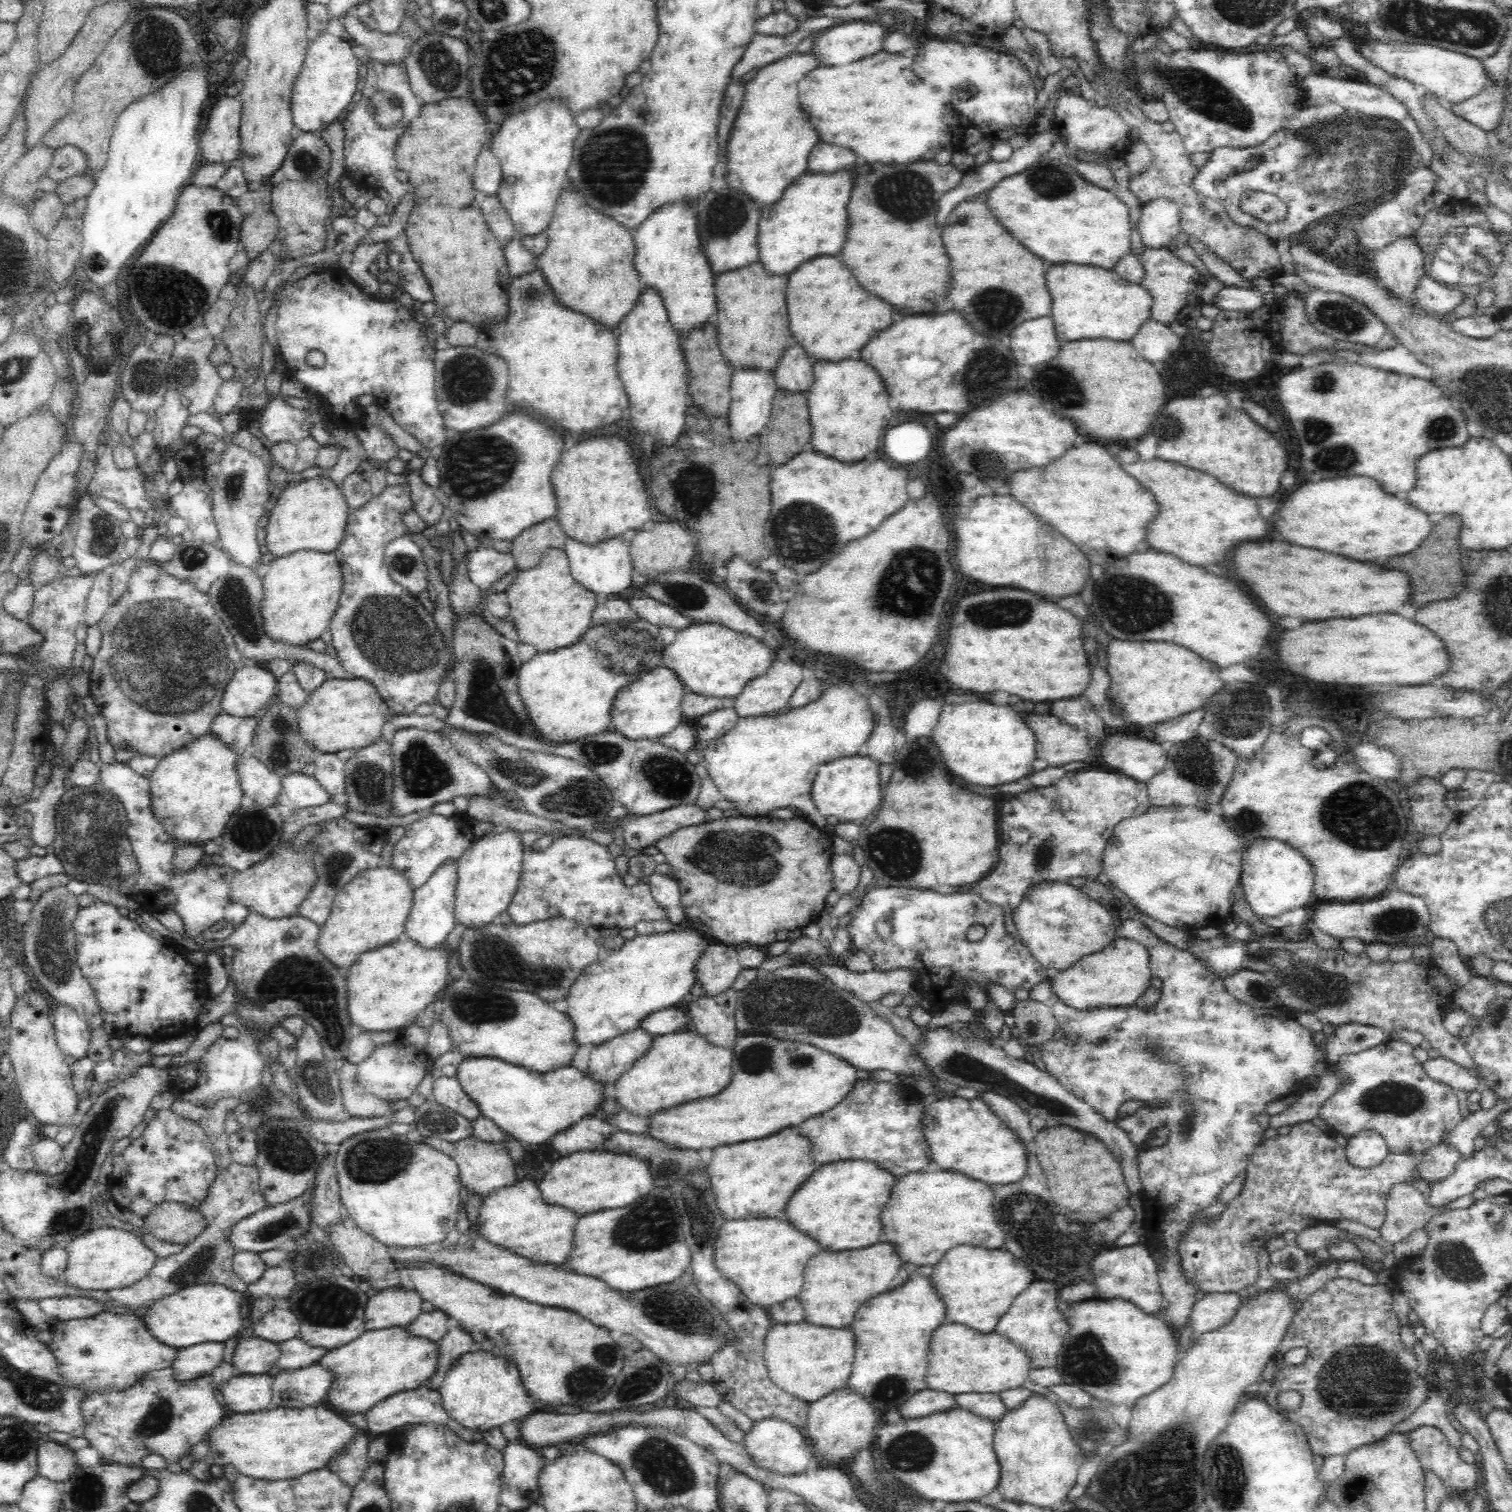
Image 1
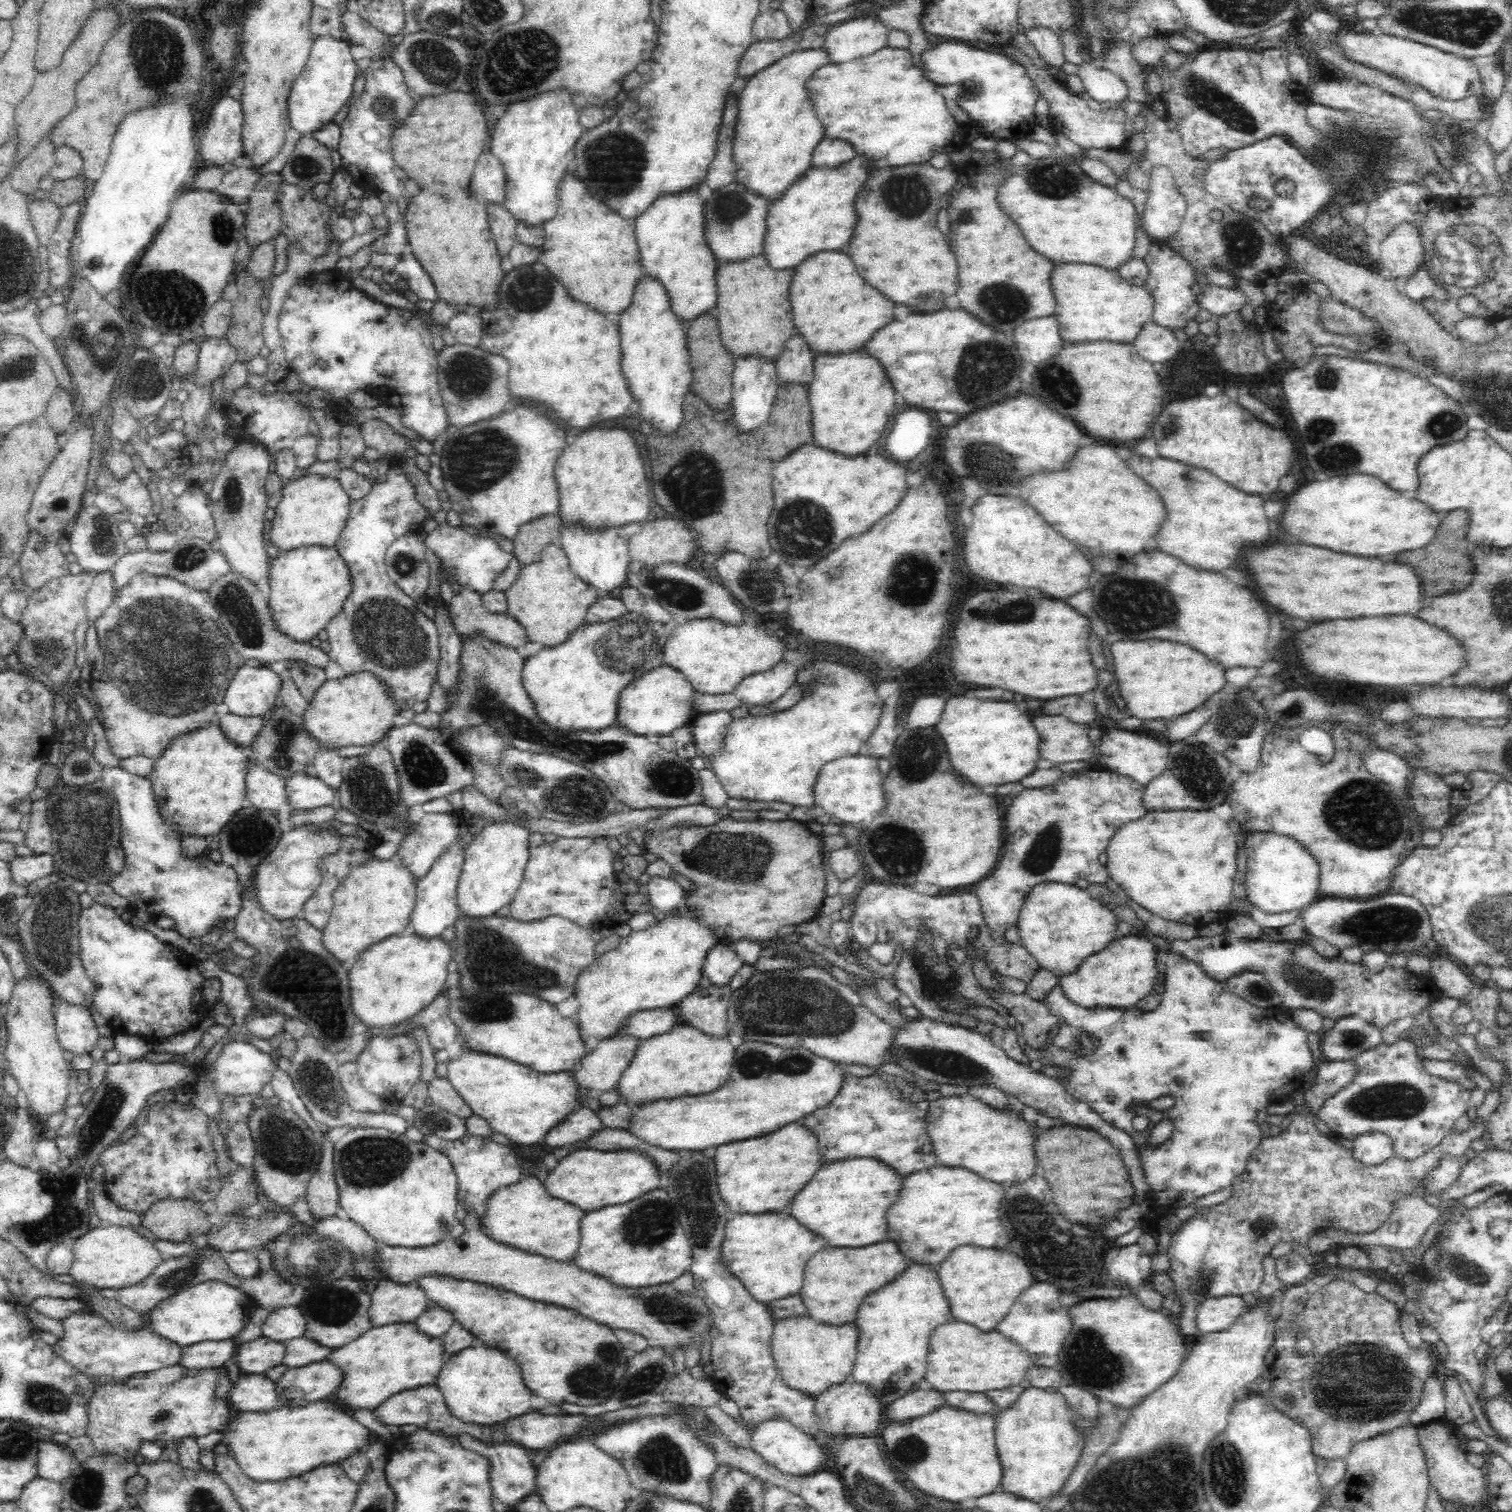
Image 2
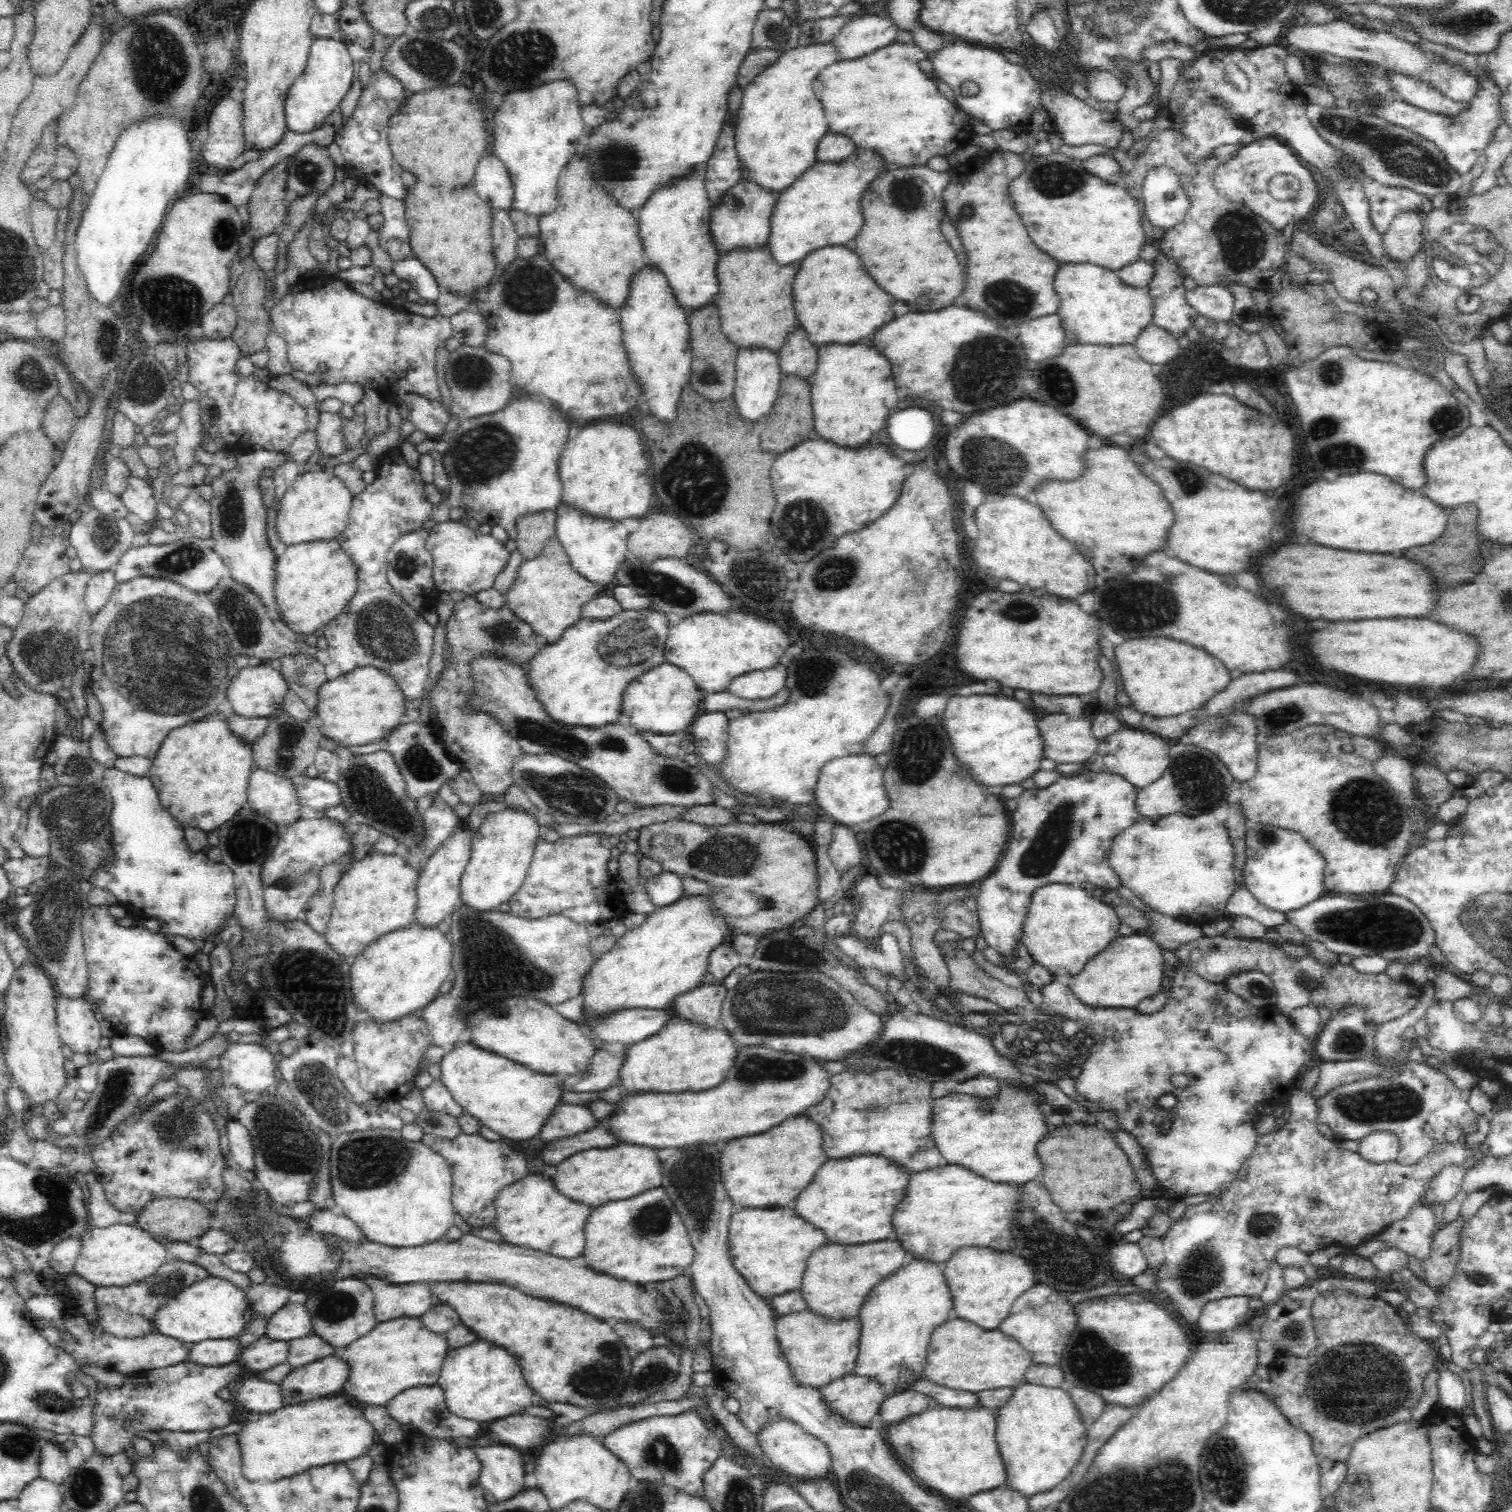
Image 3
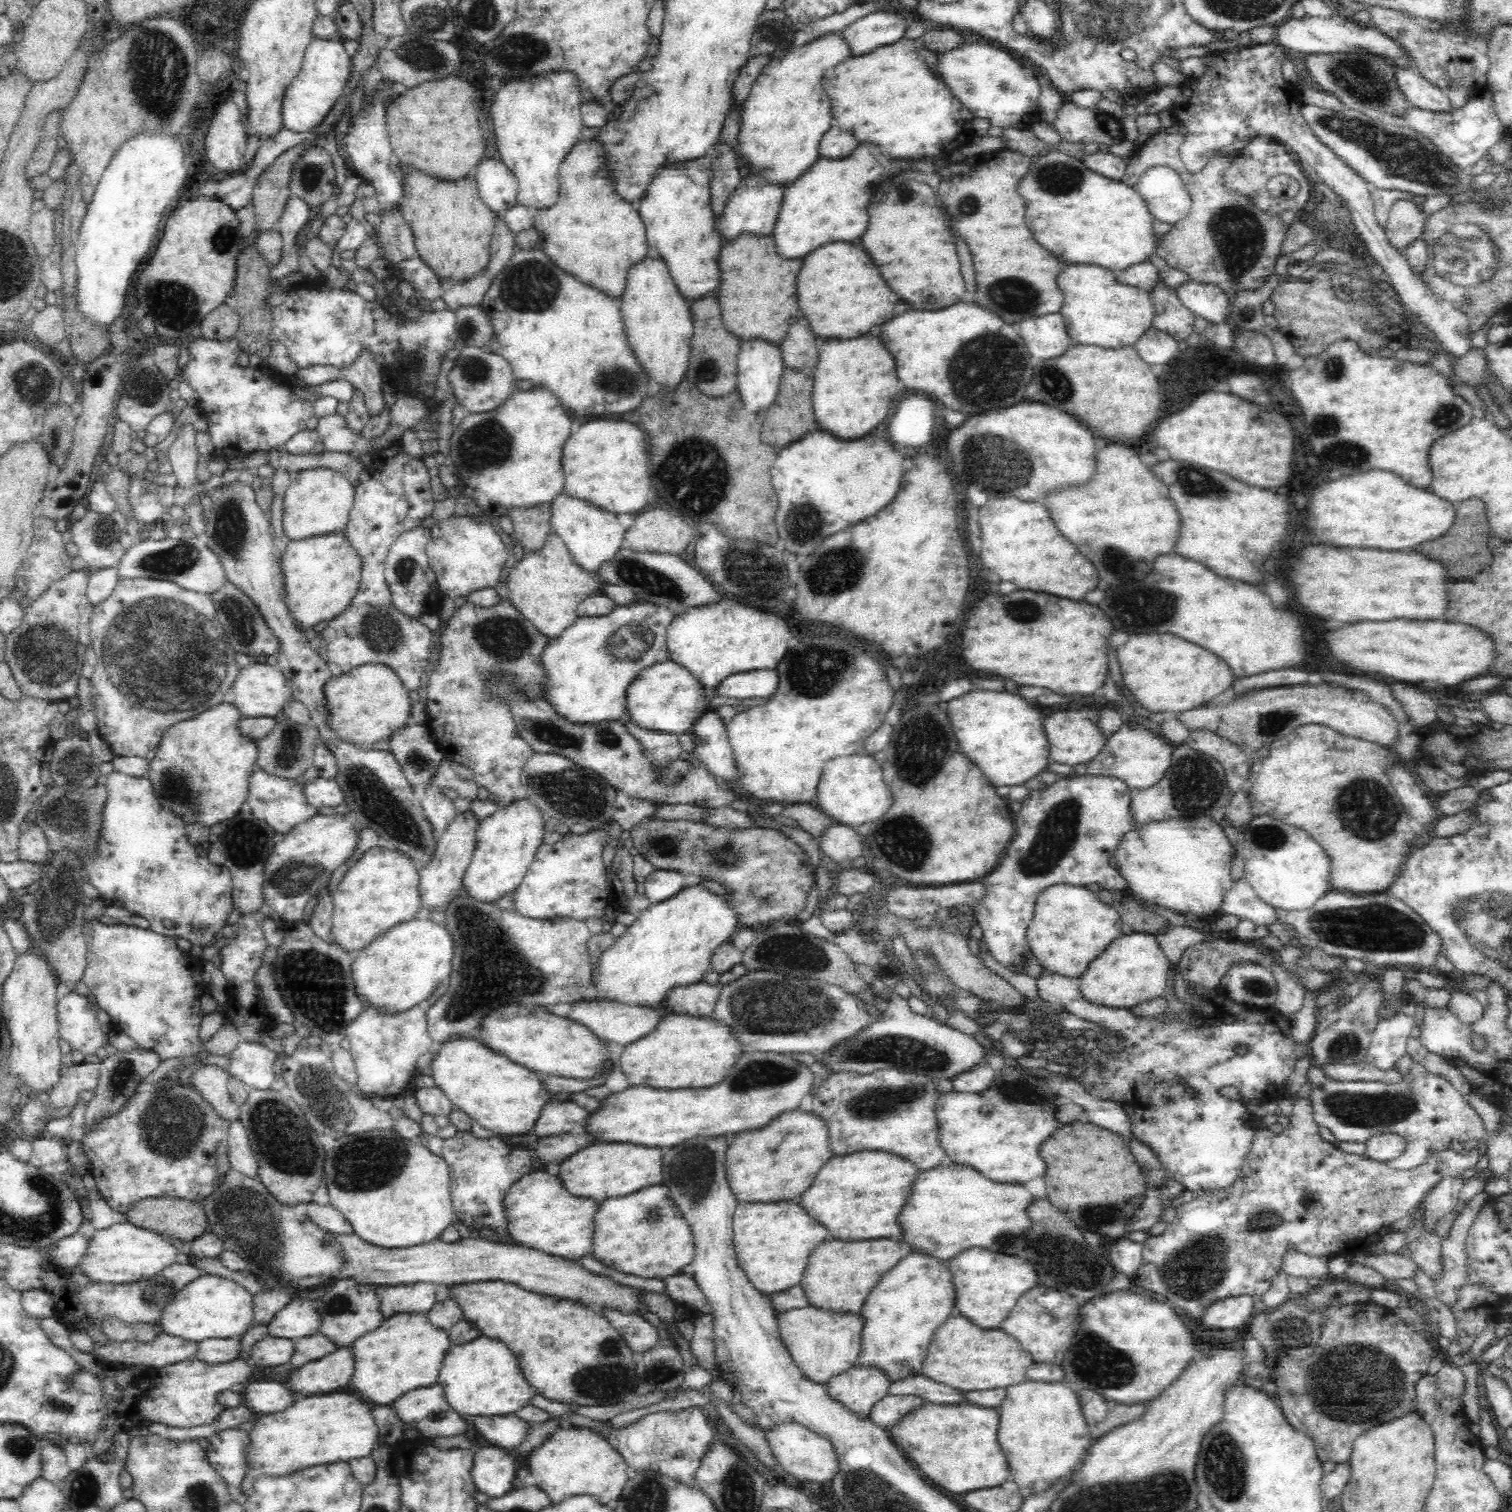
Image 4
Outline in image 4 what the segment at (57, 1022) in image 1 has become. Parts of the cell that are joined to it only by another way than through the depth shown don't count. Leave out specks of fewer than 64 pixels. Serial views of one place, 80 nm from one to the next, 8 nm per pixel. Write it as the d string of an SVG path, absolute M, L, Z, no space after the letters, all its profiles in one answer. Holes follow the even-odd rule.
M73 991L57 1000L57 1021L59 1037L69 1042L71 1050L82 1052L86 1057L105 1047L106 1033L86 996Z

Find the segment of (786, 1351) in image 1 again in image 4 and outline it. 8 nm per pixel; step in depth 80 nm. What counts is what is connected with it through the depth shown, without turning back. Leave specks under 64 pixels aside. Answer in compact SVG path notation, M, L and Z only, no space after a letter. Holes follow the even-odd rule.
M810 1304L806 1308L777 1313L777 1325L784 1346L803 1377L814 1384L826 1384L832 1377L856 1366L863 1324L859 1314L834 1314Z

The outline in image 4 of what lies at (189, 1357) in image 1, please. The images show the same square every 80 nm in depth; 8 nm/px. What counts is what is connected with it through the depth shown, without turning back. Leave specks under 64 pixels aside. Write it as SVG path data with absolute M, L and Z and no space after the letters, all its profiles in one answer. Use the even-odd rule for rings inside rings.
M239 1337L207 1338L197 1342L194 1358L208 1364L224 1364L241 1358Z

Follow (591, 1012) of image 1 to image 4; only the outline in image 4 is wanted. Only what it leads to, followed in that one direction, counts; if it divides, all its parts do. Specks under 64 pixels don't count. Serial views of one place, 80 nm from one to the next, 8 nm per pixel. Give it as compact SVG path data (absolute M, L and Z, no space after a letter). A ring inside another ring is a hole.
M697 883L687 885L682 892L666 902L653 903L639 912L639 920L617 938L614 945L606 950L598 961L592 974L592 985L596 994L589 1001L592 1003L609 1002L628 1006L647 1006L656 1008L668 993L676 988L693 986L703 981L704 975L711 969L712 954L722 944L729 943L732 934L738 929L737 918L732 909L723 901L722 895L712 894Z

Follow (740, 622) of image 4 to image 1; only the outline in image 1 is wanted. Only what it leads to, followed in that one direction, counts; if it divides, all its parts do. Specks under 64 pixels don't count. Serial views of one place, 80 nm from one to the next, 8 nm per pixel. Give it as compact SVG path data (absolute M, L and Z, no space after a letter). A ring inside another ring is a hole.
M701 622L676 632L673 642L663 648L662 661L686 691L700 696L735 699L750 680L768 672L774 656L760 640L716 623Z

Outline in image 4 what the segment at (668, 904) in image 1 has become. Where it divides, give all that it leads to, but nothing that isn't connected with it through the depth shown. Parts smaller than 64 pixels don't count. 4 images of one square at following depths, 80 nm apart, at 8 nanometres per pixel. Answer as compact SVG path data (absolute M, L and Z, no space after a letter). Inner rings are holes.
M654 869L643 882L645 896L654 904L666 902L682 892L690 883L689 877L672 870Z

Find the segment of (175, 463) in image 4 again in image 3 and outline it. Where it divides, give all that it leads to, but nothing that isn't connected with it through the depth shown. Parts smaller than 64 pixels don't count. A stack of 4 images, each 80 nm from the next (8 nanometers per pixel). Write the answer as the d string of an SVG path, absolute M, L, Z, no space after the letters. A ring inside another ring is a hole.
M185 400L181 405L181 422L175 429L178 445L174 450L174 459L178 463L180 472L192 468L195 462L195 451L199 449L202 430L202 402L196 400Z

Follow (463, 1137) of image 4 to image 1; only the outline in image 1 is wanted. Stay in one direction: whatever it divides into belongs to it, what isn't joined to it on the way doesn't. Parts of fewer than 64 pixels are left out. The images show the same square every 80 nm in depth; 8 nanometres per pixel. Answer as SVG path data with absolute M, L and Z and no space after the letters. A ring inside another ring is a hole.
M474 1134L458 1142L448 1142L438 1137L430 1138L428 1136L424 1138L424 1143L451 1156L458 1163L462 1186L467 1189L469 1194L481 1194L481 1196L486 1197L496 1189L514 1184L520 1177L518 1176L520 1168L516 1168L516 1163L503 1144L484 1142L476 1138Z

